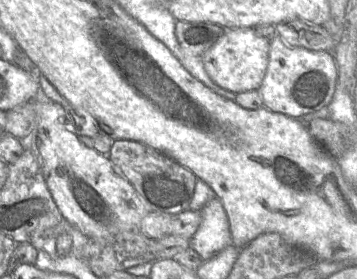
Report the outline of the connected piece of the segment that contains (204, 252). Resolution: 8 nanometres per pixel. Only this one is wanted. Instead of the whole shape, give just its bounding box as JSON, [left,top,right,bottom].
[190,196,232,260]

